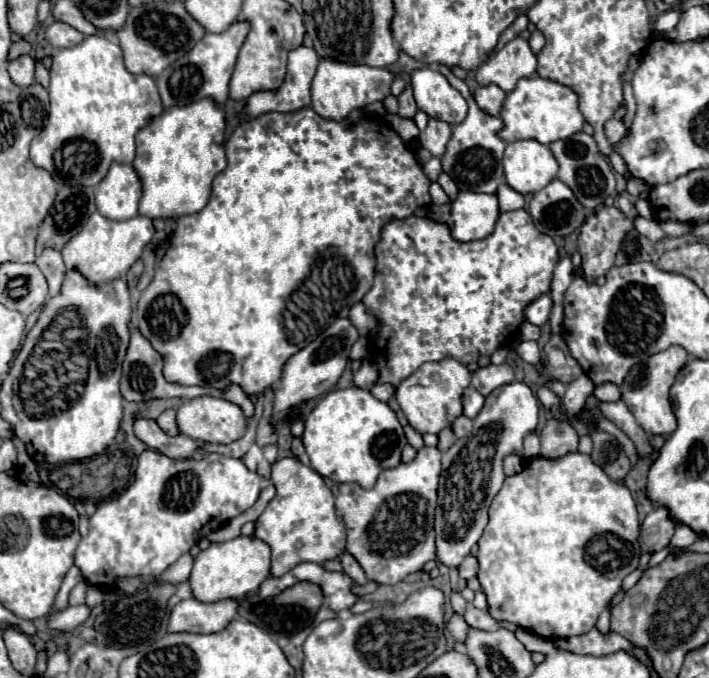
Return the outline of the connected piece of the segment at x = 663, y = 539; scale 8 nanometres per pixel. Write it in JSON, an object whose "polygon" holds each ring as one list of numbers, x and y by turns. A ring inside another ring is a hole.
{"polygon":[[658,505,642,521,642,531,640,531,642,549,652,553,666,549,670,545,674,529,676,529,676,521,670,517,670,511,664,505]]}

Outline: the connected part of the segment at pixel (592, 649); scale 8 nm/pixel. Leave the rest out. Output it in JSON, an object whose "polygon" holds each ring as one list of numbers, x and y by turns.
{"polygon":[[596,627,590,629,584,635,576,635,576,637,566,637,566,639,558,639,556,645,564,651,570,653,578,653,578,655,610,655,614,651,630,651,630,641,624,639,622,635,608,631,608,633,600,633]]}

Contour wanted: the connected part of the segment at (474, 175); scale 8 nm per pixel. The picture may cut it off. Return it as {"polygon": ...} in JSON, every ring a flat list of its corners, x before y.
{"polygon":[[438,67,446,77,448,81,462,93,462,97,468,101,468,115,462,123,458,125,452,125,452,137,446,145,446,151,442,155,442,171,448,173,454,183,458,185,460,191,496,191,500,183,504,183,504,173,502,173,502,153,504,153,504,147,506,143,498,137,498,131,502,127,502,121,500,117,492,117,488,113,484,113,472,93,468,91,466,83,458,77,452,75,452,71,448,67]]}

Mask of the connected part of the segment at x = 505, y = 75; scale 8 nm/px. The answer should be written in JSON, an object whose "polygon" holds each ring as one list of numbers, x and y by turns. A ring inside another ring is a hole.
{"polygon":[[514,37,508,41,496,55,492,55,484,65,476,71,476,81,480,85,496,83,502,91,512,91,516,81,522,77,532,77,536,71,536,55,530,45,522,37]]}

